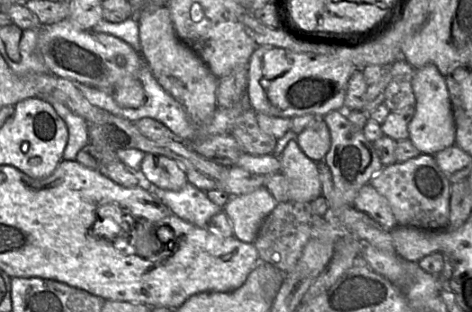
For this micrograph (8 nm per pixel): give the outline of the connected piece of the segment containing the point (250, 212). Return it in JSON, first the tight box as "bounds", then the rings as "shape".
{"bounds":[223,186,277,243],"shape":[[[262,186],[251,193],[233,196],[223,208],[233,236],[244,243],[253,243],[264,219],[277,206],[269,190]]]}

